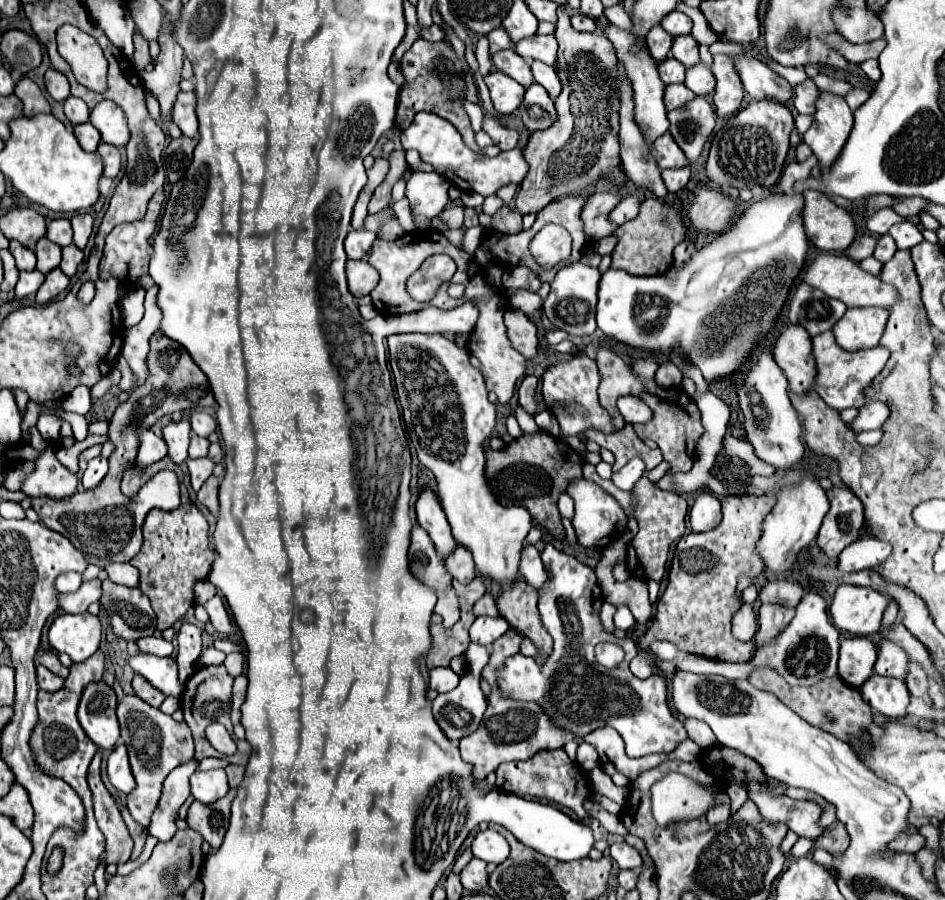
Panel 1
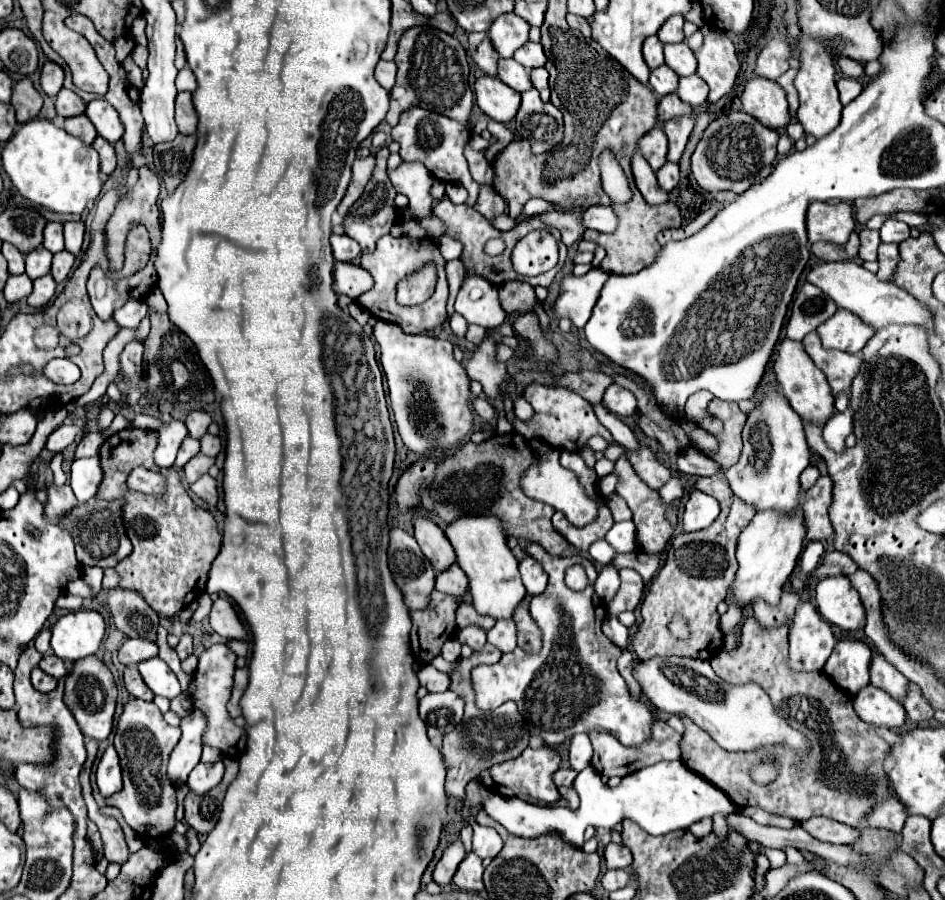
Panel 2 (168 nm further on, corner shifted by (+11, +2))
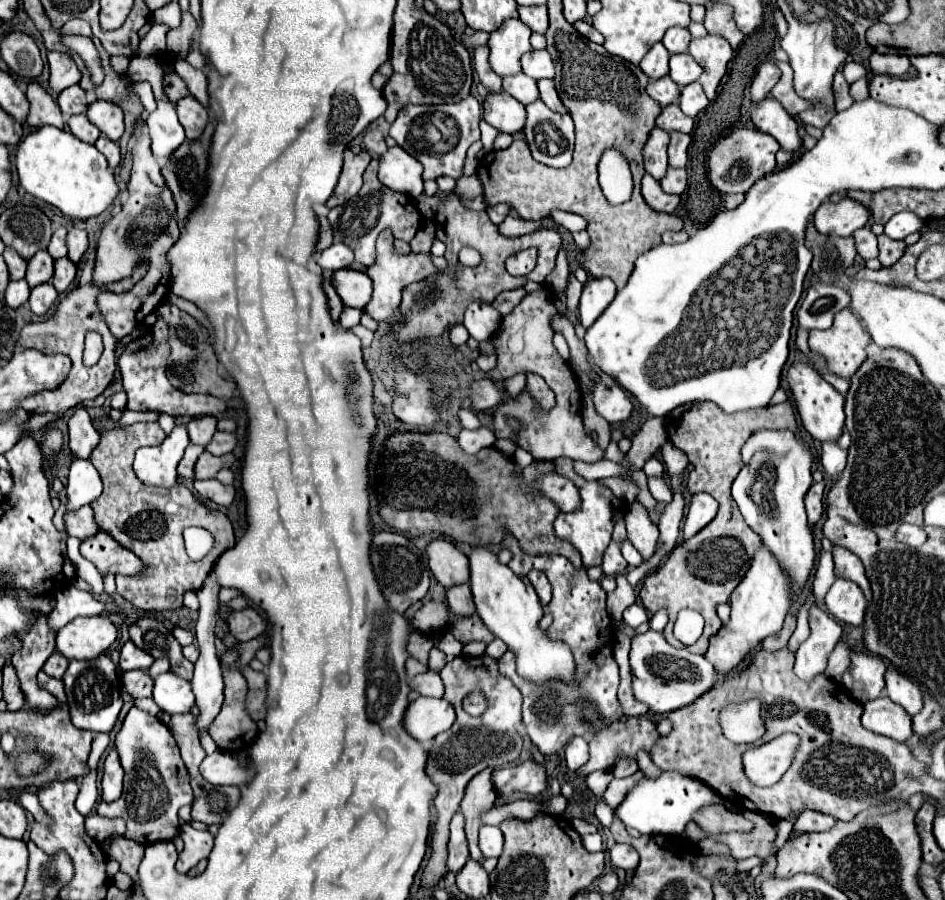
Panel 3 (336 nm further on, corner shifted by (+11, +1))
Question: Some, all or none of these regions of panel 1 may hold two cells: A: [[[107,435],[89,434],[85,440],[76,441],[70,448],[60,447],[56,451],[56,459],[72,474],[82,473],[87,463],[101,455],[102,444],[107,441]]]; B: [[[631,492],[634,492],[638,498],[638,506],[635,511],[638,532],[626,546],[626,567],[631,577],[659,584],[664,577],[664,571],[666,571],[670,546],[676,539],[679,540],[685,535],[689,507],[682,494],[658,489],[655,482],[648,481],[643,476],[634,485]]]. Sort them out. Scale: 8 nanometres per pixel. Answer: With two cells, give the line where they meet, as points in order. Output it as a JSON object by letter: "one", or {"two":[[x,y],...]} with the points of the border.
{"A":{"two":[[100,445],[98,443],[89,446],[79,454],[79,469]]},"B":"one"}

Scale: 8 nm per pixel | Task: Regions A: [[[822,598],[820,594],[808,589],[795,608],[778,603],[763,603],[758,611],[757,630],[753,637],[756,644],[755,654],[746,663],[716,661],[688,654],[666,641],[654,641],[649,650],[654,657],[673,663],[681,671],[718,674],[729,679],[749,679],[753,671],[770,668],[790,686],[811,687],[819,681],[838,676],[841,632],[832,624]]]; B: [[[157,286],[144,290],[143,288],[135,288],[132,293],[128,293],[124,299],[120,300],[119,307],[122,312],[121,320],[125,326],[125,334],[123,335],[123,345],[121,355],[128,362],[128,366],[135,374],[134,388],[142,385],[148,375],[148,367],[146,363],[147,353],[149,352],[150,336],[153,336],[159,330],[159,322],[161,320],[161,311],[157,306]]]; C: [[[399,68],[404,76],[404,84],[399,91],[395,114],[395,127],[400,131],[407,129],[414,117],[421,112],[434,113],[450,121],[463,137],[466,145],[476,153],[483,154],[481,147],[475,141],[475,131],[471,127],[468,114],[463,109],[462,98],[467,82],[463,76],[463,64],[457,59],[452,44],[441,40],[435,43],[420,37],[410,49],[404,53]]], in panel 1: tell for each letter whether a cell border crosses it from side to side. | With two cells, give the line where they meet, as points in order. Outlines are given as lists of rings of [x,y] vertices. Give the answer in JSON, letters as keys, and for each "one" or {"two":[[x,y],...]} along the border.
{"A":{"two":[[795,608],[793,617],[776,636],[756,648]]},"B":{"two":[[145,291],[144,311],[141,318],[135,324],[125,328]]},"C":"one"}

